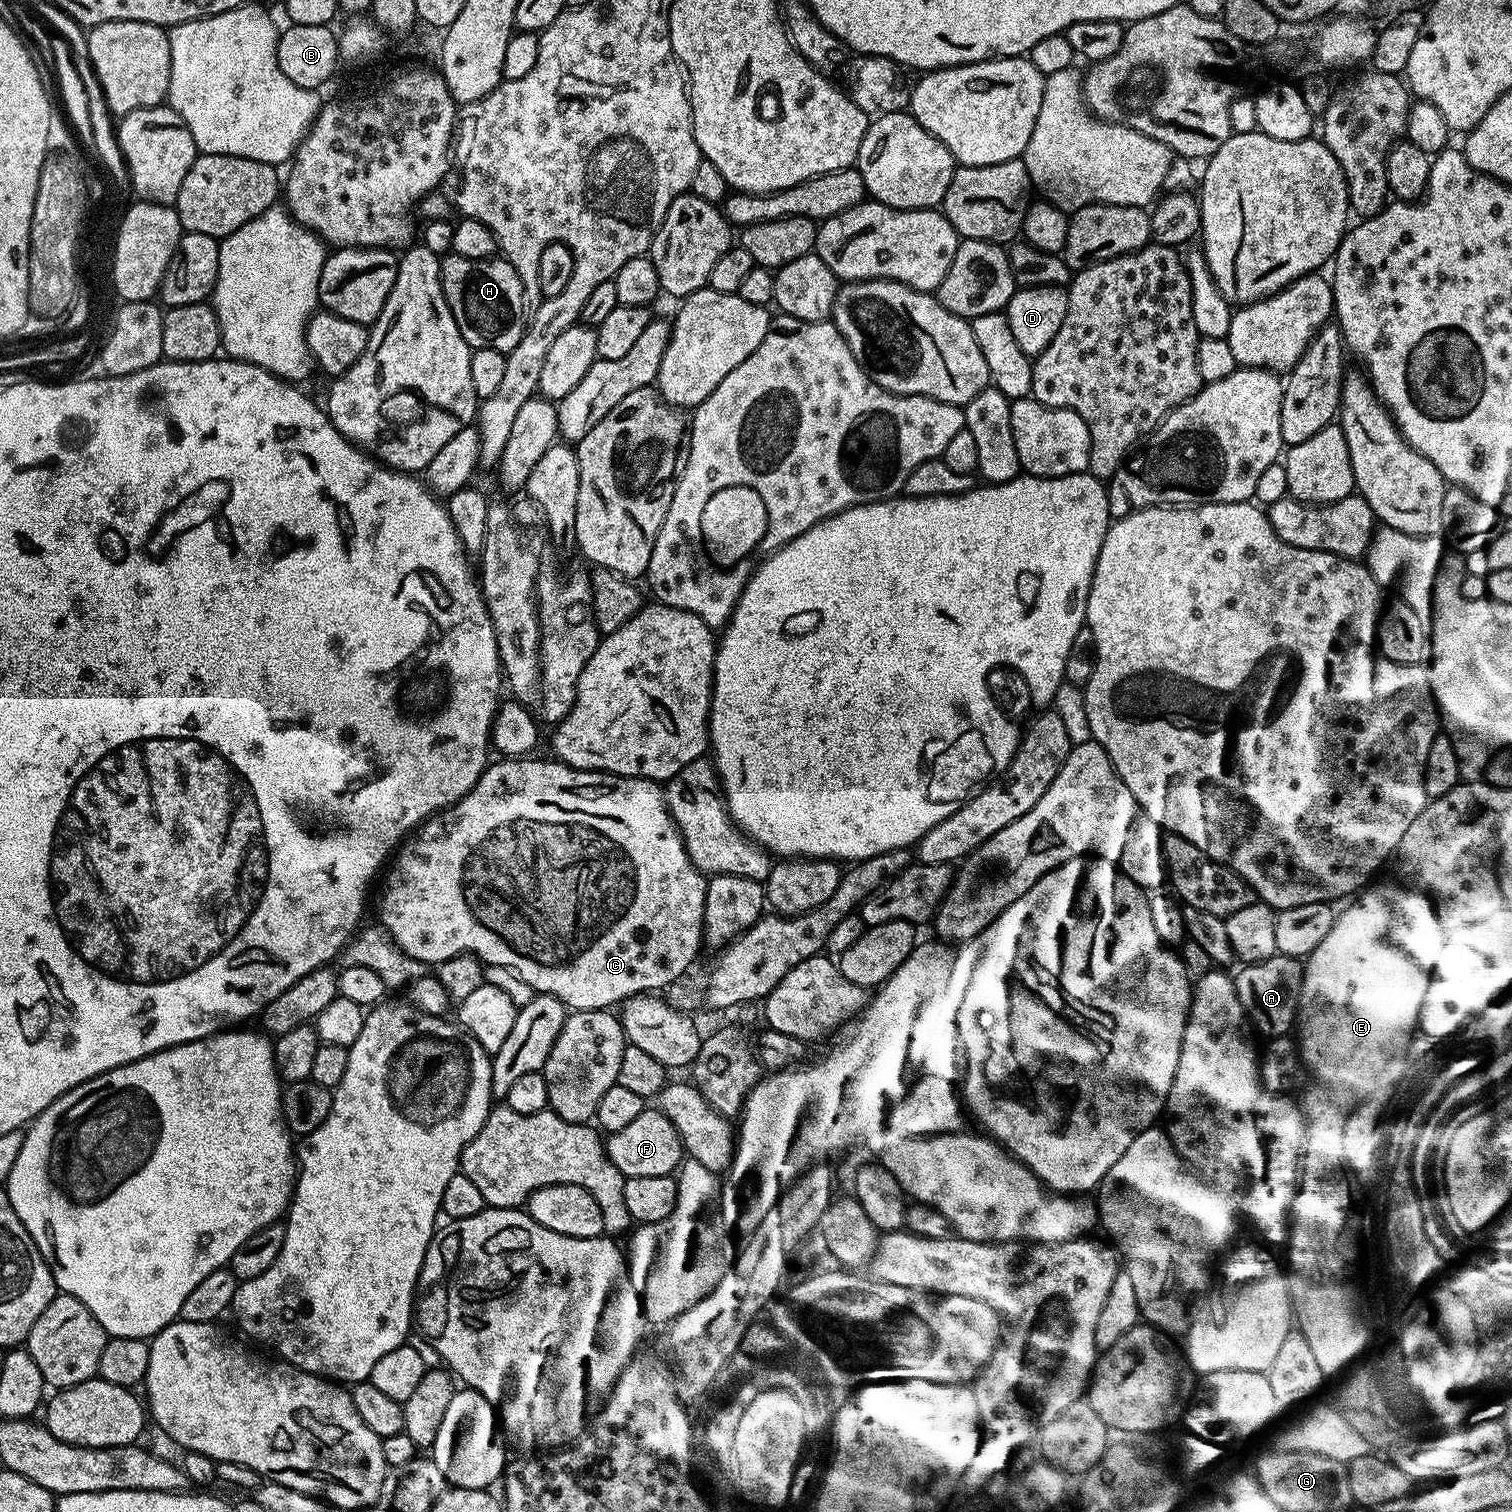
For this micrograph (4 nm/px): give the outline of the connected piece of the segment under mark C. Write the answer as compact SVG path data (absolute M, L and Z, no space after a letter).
M504 758L499 761L501 764L496 764L496 762L489 763L484 773L478 778L476 785L457 804L452 804L449 808L445 808L443 812L437 812L435 816L429 816L419 828L415 829L414 834L405 839L395 853L394 859L387 865L386 871L382 876L384 889L380 892L380 919L378 919L378 924L388 932L389 938L401 951L405 952L410 958L420 961L425 966L431 966L431 964L432 966L439 966L442 962L446 962L446 958L474 954L476 959L485 966L492 964L511 969L531 986L533 993L558 998L563 1002L565 1009L568 1010L578 1012L608 1010L613 1006L622 1004L629 997L636 996L639 992L652 994L657 990L667 989L668 985L673 984L673 982L685 975L684 971L695 962L696 954L699 948L702 948L706 880L702 873L692 865L686 854L680 832L676 829L676 823L673 822L664 801L663 787L655 780L643 780L640 776L616 776L612 772L584 772L581 768L570 768L567 764L561 764L552 758L547 758L548 760L532 759L536 758Z

